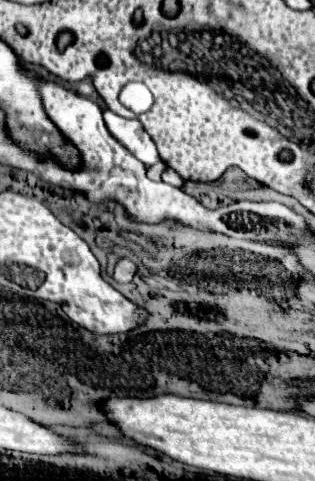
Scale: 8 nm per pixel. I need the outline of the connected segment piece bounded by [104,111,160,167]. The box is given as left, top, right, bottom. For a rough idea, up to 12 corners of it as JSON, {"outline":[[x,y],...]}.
{"outline":[[104,111],[110,135],[146,167],[160,159],[138,119]]}

